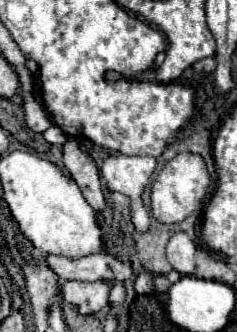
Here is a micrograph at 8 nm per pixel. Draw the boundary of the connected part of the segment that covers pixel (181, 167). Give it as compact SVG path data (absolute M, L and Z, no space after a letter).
M178 154L178 156L174 156L162 168L162 172L156 176L156 180L152 182L152 204L150 204L152 216L158 222L164 222L164 224L182 222L202 204L202 198L208 190L208 184L210 184L210 174L206 170L206 162L204 162L202 156L198 156L198 154Z

